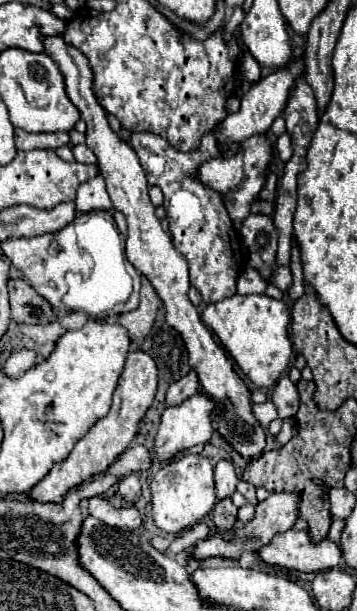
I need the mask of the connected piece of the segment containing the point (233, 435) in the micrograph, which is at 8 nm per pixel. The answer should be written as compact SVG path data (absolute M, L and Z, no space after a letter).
M46 36L46 40L42 40L42 42L44 42L44 52L58 64L58 68L64 76L68 98L80 110L80 114L86 122L86 146L98 158L96 168L98 168L98 174L106 182L110 200L112 200L114 208L126 216L126 222L128 222L126 256L128 256L128 260L132 262L132 266L138 272L142 272L154 284L158 296L162 298L164 308L166 308L166 322L172 328L176 328L180 332L180 336L184 338L184 344L190 354L190 364L198 372L198 378L200 378L200 390L210 392L210 396L214 396L216 400L230 398L234 404L234 408L230 408L230 412L226 412L224 418L214 420L214 428L236 448L238 454L242 454L246 458L260 456L266 446L266 438L264 438L266 430L258 424L258 420L254 420L254 414L250 412L250 404L252 404L250 392L248 392L244 380L234 372L232 362L228 360L226 352L212 338L212 332L202 322L196 306L188 300L188 288L190 288L188 264L186 264L184 256L174 248L170 236L162 230L160 220L154 214L154 206L148 196L146 172L142 170L134 148L110 128L106 110L98 104L98 100L94 96L94 90L92 90L94 74L92 74L88 58L76 46L66 44L62 36Z

